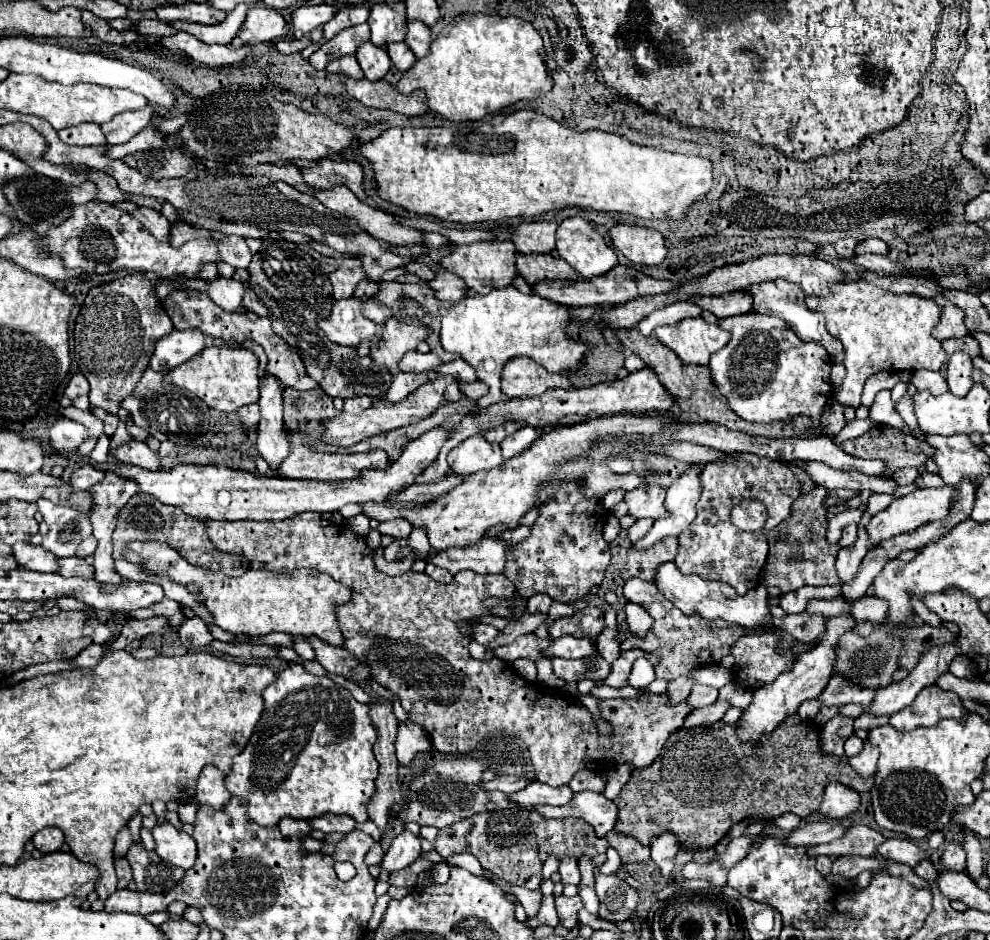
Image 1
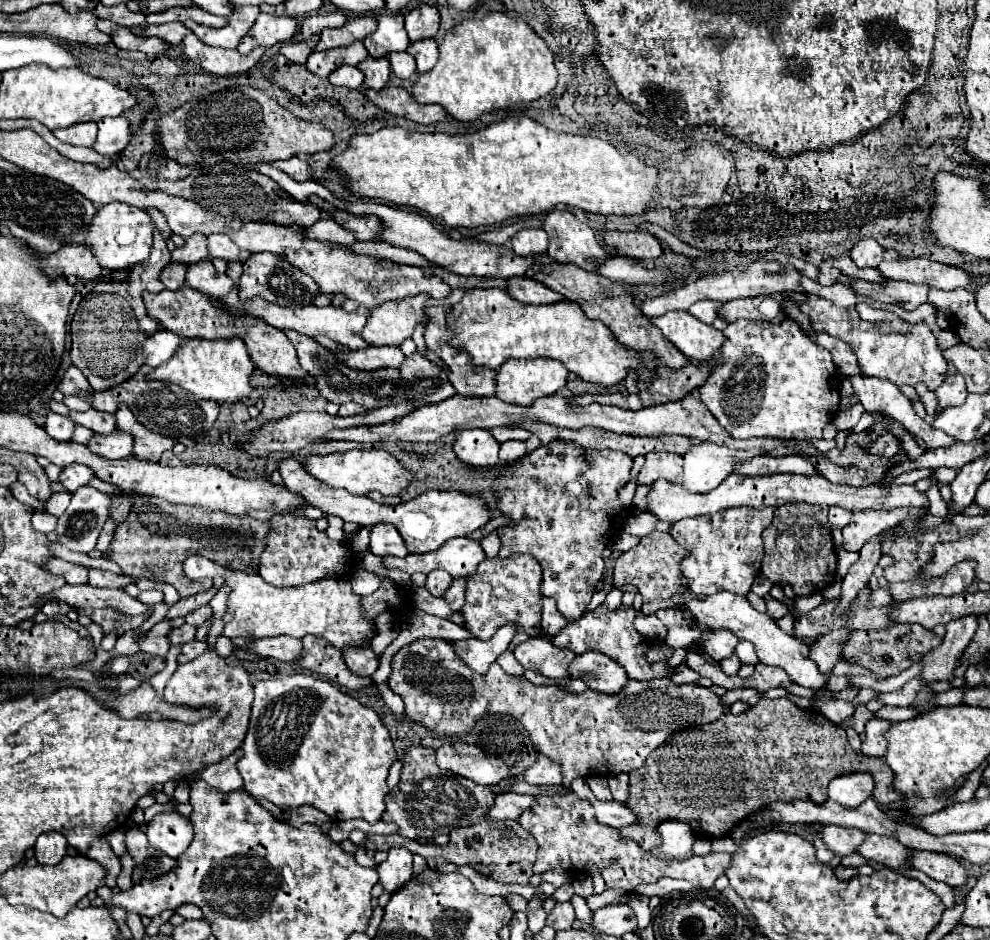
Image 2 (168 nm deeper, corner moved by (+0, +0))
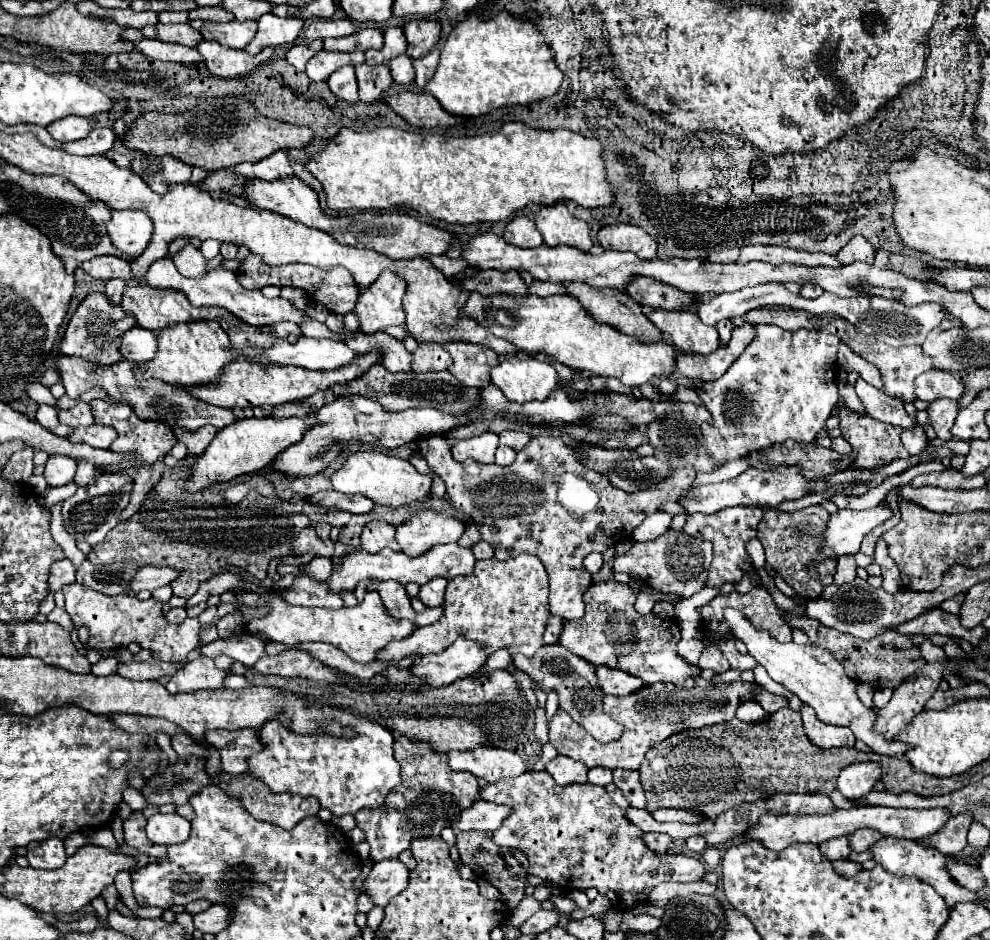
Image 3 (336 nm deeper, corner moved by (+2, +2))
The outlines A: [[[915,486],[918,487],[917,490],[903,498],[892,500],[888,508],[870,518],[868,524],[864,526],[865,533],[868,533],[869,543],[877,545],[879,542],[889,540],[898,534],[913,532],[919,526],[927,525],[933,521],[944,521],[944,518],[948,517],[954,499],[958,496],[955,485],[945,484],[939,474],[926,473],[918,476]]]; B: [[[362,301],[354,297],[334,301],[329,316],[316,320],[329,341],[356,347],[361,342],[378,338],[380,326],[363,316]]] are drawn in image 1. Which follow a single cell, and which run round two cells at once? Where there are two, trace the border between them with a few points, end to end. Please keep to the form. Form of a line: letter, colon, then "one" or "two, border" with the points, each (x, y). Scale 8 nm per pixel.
A: two, border (945, 484), (937, 487), (918, 487)
B: one

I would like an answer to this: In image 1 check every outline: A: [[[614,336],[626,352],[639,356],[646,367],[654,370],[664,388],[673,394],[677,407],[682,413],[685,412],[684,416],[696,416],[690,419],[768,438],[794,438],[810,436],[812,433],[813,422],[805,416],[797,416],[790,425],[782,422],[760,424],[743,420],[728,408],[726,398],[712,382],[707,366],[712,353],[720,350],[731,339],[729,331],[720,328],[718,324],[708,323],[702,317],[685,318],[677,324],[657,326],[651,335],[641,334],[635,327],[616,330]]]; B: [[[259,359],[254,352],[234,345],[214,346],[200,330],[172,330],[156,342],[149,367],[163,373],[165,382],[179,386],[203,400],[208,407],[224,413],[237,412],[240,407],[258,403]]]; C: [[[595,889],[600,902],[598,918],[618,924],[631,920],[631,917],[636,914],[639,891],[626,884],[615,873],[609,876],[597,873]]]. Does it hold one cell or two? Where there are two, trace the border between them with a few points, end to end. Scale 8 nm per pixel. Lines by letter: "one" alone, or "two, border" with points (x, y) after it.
A: two, border (652, 334), (667, 345), (685, 363), (706, 365)
B: two, border (208, 342), (192, 357), (172, 367), (164, 374)
C: one

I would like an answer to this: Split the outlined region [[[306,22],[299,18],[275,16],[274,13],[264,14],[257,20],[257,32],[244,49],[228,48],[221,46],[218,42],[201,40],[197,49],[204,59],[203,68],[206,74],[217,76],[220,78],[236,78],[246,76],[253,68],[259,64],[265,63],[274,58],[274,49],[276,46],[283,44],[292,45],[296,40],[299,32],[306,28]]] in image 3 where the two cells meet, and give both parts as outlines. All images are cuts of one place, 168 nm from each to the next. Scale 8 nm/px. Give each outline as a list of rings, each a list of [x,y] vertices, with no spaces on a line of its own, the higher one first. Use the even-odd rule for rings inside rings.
[[[274,13],[264,14],[257,20],[257,32],[243,50],[250,55],[257,55],[264,48],[292,45],[299,32],[306,28],[306,22],[299,18],[275,16]]]
[[[201,40],[197,46],[204,59],[203,68],[206,74],[220,78],[236,78],[246,76],[253,68],[274,58],[275,47],[268,46],[257,55],[250,55],[243,49],[228,48],[218,42]]]

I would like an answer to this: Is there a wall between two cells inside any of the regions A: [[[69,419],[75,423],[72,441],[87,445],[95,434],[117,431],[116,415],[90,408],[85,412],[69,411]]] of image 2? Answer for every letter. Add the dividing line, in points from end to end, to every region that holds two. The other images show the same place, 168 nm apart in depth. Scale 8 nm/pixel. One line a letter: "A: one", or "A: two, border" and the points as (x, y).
A: two, border (75, 423), (81, 423), (96, 433)

